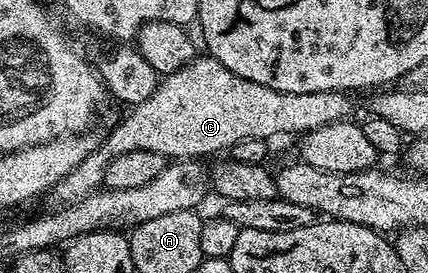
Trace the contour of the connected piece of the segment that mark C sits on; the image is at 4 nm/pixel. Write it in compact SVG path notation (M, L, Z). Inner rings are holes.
M200 54L178 71L163 77L150 98L135 105L129 116L122 117L120 125L50 189L50 196L60 206L86 198L103 185L106 166L110 166L118 154L130 154L130 150L154 150L154 154L177 161L194 160L215 152L227 153L246 138L271 141L272 136L313 132L351 117L352 104L348 100L351 99L342 92L290 94L270 90L270 86L258 86L258 82L238 78L238 74L226 70L222 62Z

